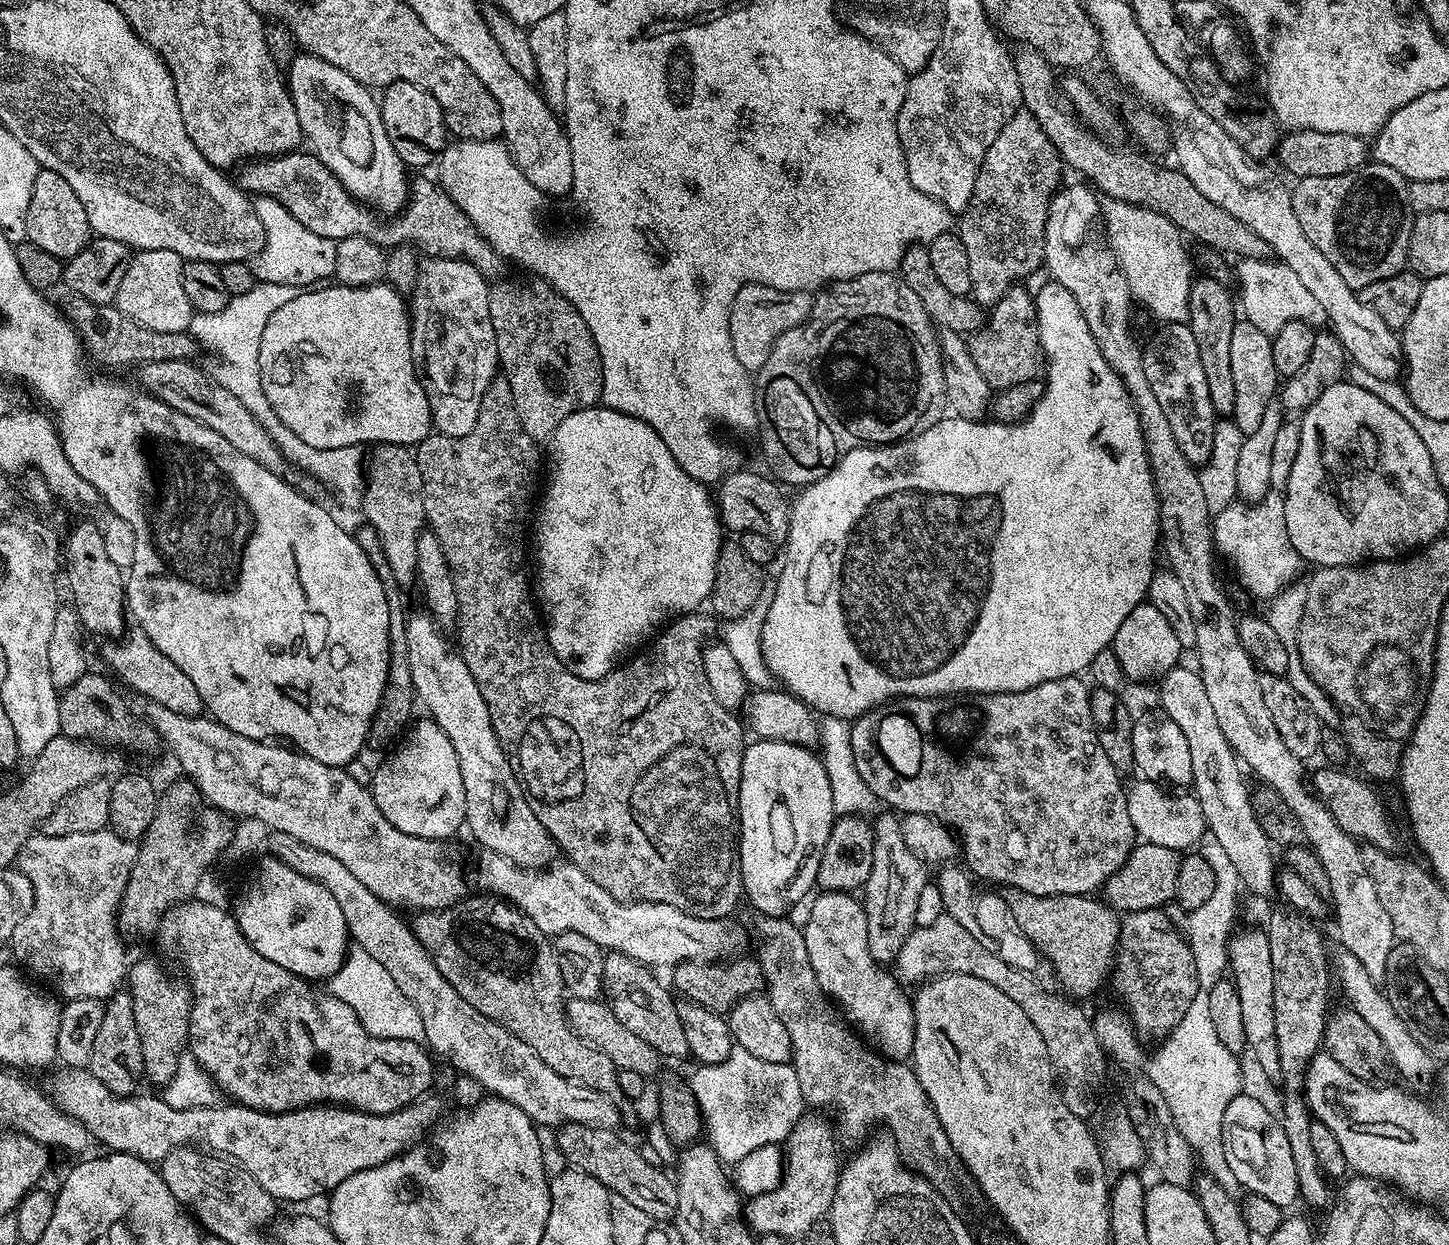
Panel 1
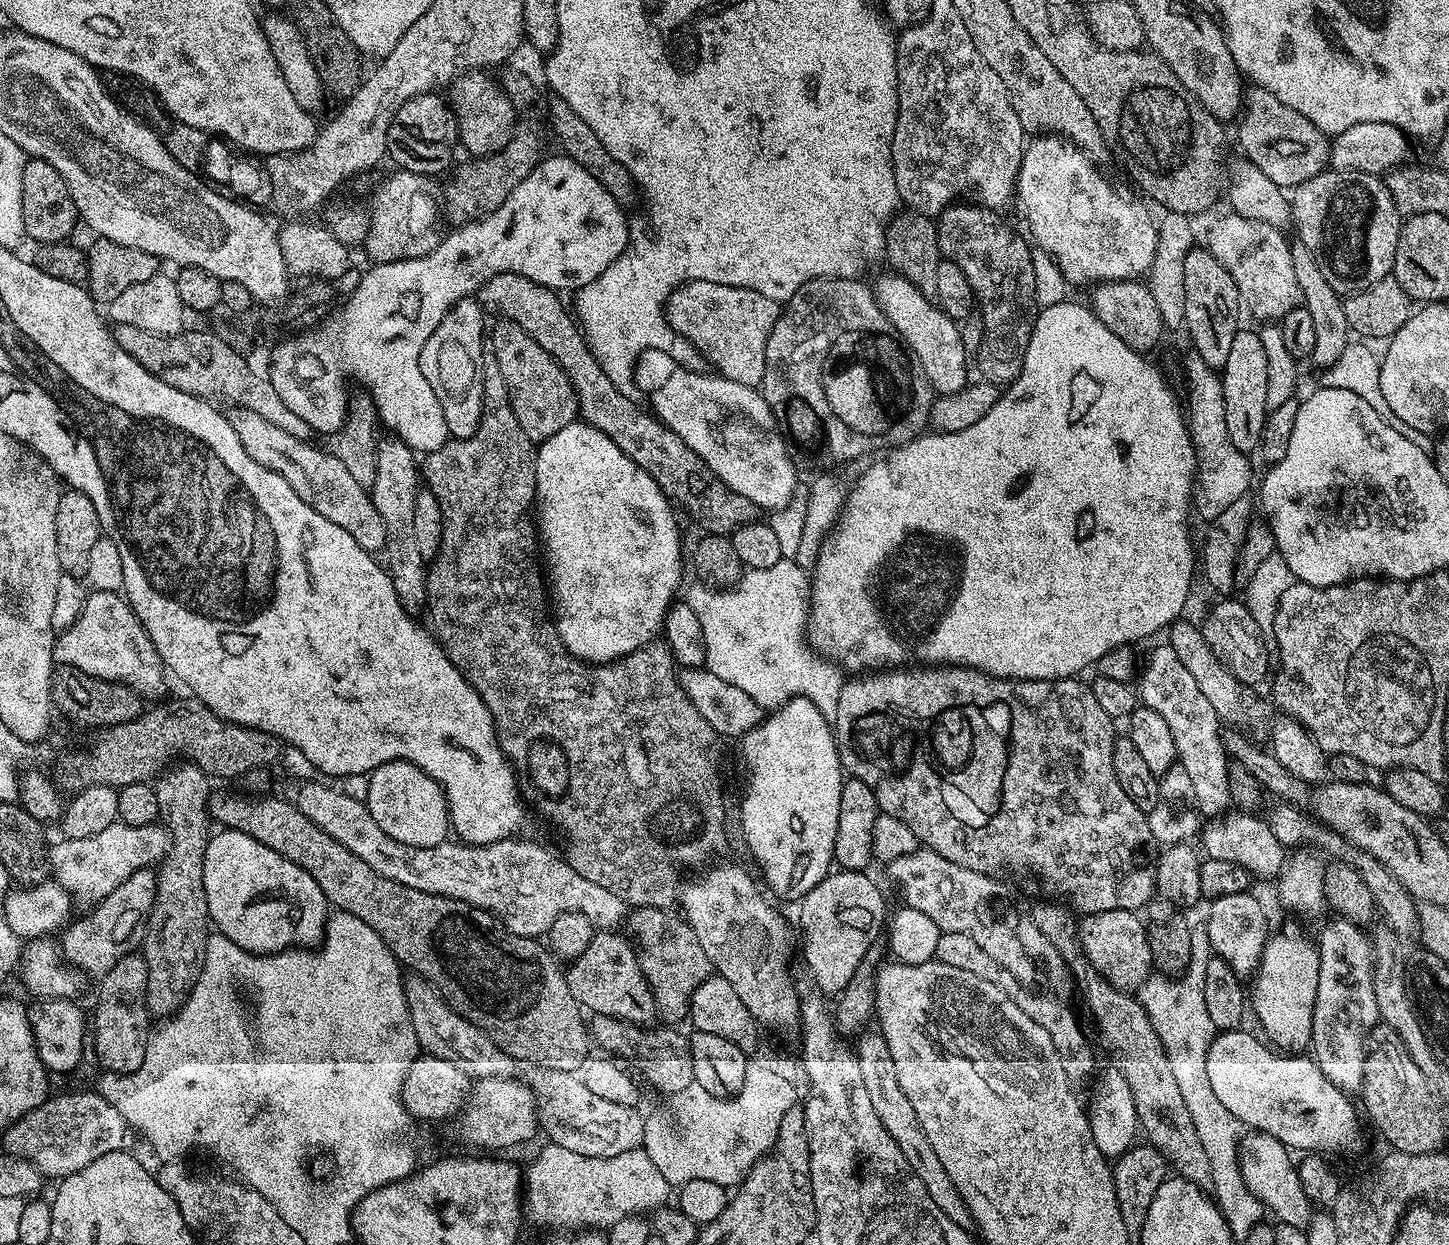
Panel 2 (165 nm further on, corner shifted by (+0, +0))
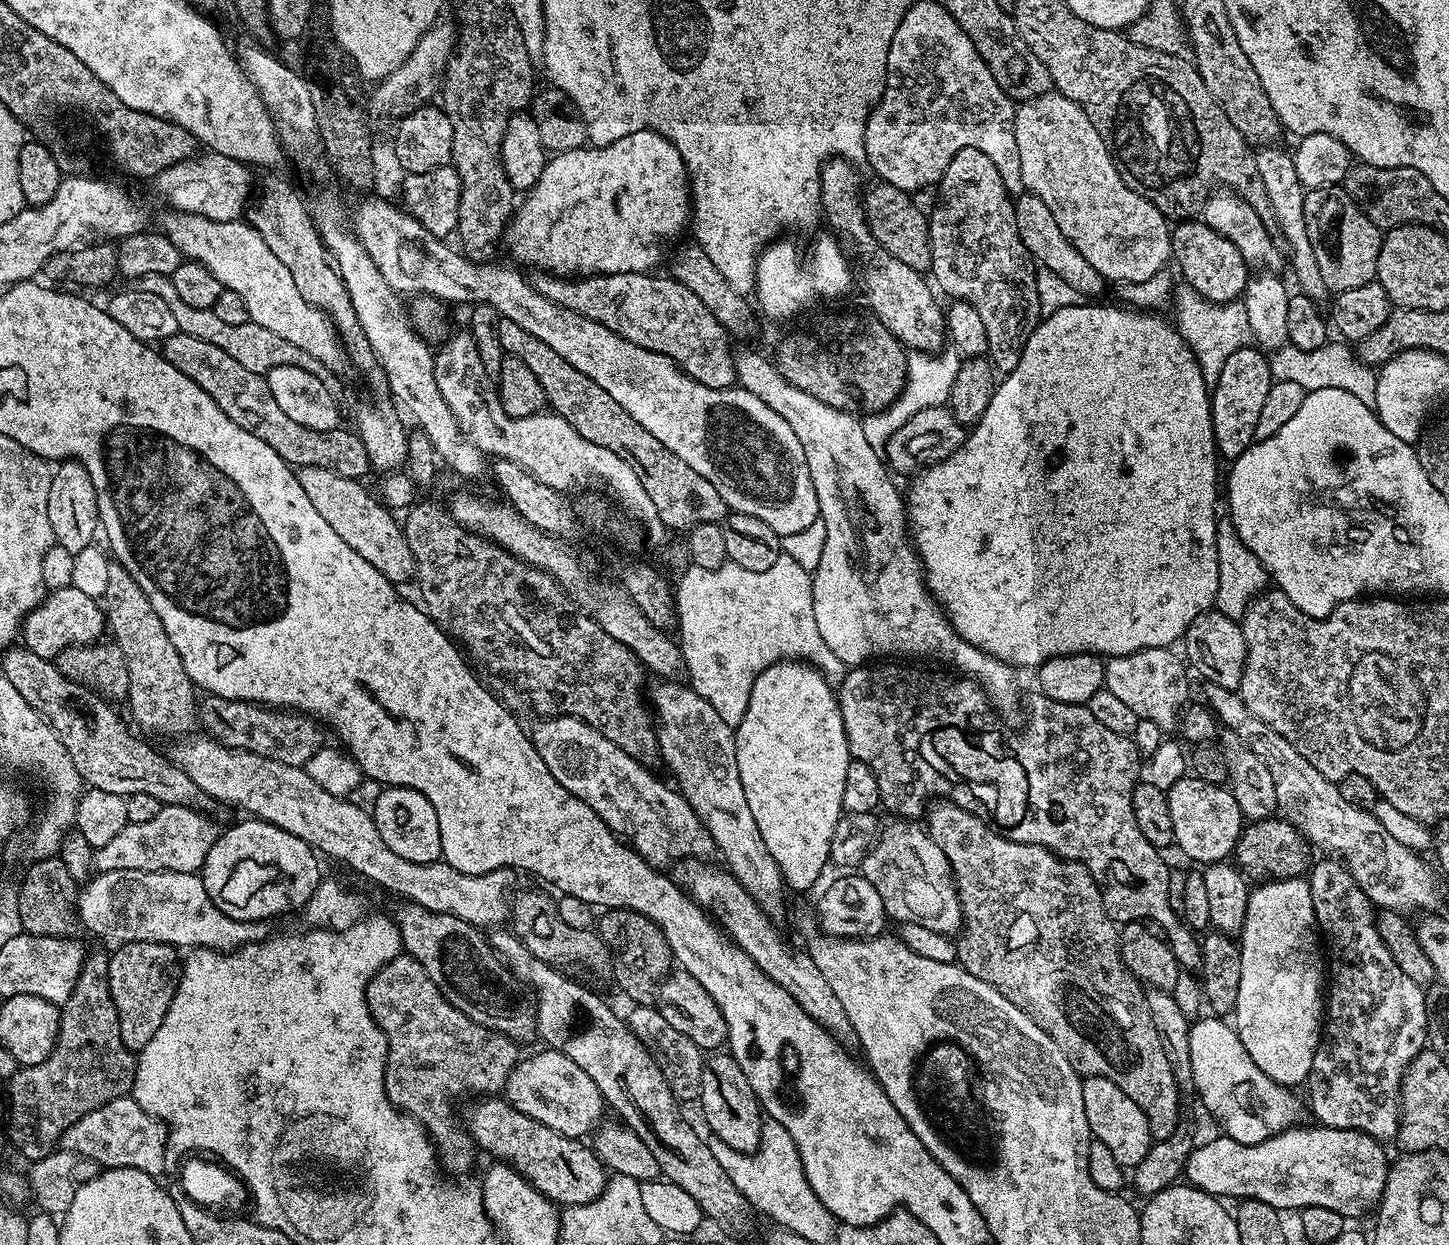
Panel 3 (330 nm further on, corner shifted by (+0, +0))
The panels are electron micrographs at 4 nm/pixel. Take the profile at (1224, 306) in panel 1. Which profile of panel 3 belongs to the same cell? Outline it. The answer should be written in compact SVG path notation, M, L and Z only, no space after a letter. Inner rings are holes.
M1189 218L1171 229L1172 260L1180 267L1183 283L1215 304L1239 301L1250 277L1250 265L1238 254L1238 246L1230 238L1222 238L1218 230L1210 230L1203 219Z

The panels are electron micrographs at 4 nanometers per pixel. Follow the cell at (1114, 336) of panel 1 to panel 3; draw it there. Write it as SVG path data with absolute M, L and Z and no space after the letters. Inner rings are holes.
M1053 90L1023 101L1016 110L1014 134L1018 138L1018 158L1025 189L1046 202L1059 229L1105 281L1145 282L1165 271L1164 263L1172 260L1169 221L1150 201L1126 186L1106 142L1102 142L1088 115L1073 100Z

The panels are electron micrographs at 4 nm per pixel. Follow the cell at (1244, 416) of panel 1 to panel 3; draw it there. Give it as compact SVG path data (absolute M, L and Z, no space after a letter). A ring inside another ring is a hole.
M1245 346L1234 350L1226 358L1226 366L1210 388L1212 401L1212 429L1216 435L1216 450L1225 461L1239 458L1256 440L1256 427L1262 405L1266 403L1266 394L1274 383L1272 365L1269 357L1259 347Z

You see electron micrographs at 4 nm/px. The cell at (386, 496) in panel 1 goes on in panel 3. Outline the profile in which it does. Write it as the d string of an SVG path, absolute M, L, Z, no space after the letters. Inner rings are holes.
M146 274L134 281L134 287L162 298L162 302L166 302L167 308L173 312L181 332L190 334L194 338L202 338L202 342L214 342L214 346L218 346L218 350L226 350L226 354L230 354L230 358L234 358L234 362L246 366L246 370L267 374L271 368L297 364L302 370L317 376L322 382L322 386L326 386L326 390L330 390L332 396L339 397L341 395L340 391L343 390L344 384L340 381L341 377L337 373L322 366L322 362L318 362L318 358L313 358L311 354L306 354L306 350L294 346L294 342L286 342L286 338L278 338L278 334L266 330L266 326L258 326L251 322L242 326L226 326L226 322L221 322L211 308L194 310L194 306L186 306L186 302L182 302L182 298L178 298L171 279L166 276Z

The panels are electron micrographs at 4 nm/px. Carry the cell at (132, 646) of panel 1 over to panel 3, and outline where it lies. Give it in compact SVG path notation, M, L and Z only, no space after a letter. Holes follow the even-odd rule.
M58 588L49 591L39 606L24 618L23 647L34 650L38 658L55 661L62 650L76 644L95 644L105 635L106 617L103 607L90 594L82 594L77 588Z

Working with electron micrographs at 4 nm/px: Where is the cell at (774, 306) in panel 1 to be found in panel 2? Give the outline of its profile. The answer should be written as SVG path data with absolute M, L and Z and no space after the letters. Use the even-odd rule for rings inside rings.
M701 280L677 288L666 305L668 325L678 335L687 338L719 375L751 388L764 383L766 342L780 310L781 305L774 298L766 298L758 290Z

